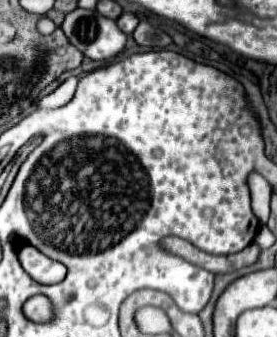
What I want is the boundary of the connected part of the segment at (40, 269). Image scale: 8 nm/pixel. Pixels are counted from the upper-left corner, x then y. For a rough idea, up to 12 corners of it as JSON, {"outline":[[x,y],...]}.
{"outline":[[25,245],[19,251],[21,267],[37,283],[59,283],[65,265],[39,249]]}

